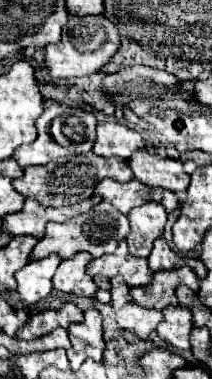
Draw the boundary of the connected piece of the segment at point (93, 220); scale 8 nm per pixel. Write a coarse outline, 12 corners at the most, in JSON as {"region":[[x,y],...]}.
{"region":[[100,202],[90,214],[48,222],[30,260],[94,258],[128,236],[128,218]]}

